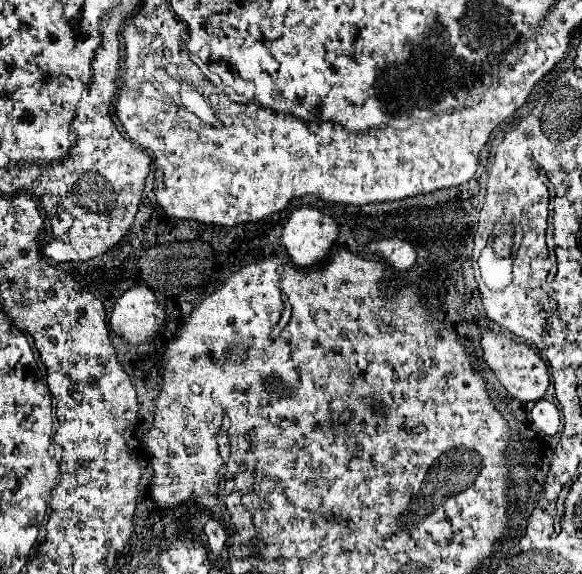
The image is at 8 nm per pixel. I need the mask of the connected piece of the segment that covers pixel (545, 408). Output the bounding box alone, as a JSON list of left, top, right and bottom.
[531,400,559,436]

